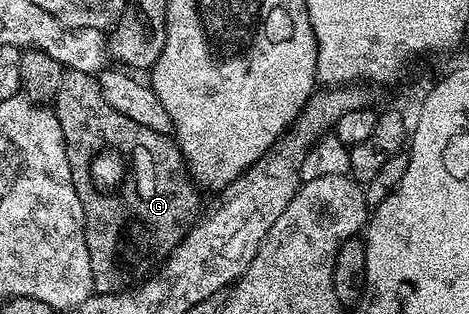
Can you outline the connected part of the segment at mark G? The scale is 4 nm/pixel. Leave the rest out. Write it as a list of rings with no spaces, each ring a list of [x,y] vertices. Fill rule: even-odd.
[[[65,70],[62,85],[58,85],[54,110],[71,147],[72,166],[78,172],[76,188],[81,201],[85,204],[84,232],[86,249],[90,249],[92,282],[95,290],[100,293],[127,291],[149,273],[155,272],[171,255],[172,250],[186,238],[188,230],[196,224],[202,214],[201,188],[188,171],[188,163],[184,159],[184,154],[180,152],[175,138],[172,135],[154,133],[138,121],[130,121],[130,117],[118,113],[118,109],[114,109],[114,105],[110,105],[102,95],[100,85],[92,85],[90,91],[90,75],[81,71]],[[97,147],[116,147],[116,151],[120,151],[116,159],[124,159],[124,172],[128,173],[125,179],[113,175],[109,181],[102,175],[92,173],[101,171],[100,167],[92,167],[92,151]],[[115,186],[124,187],[124,195],[119,195]]]

